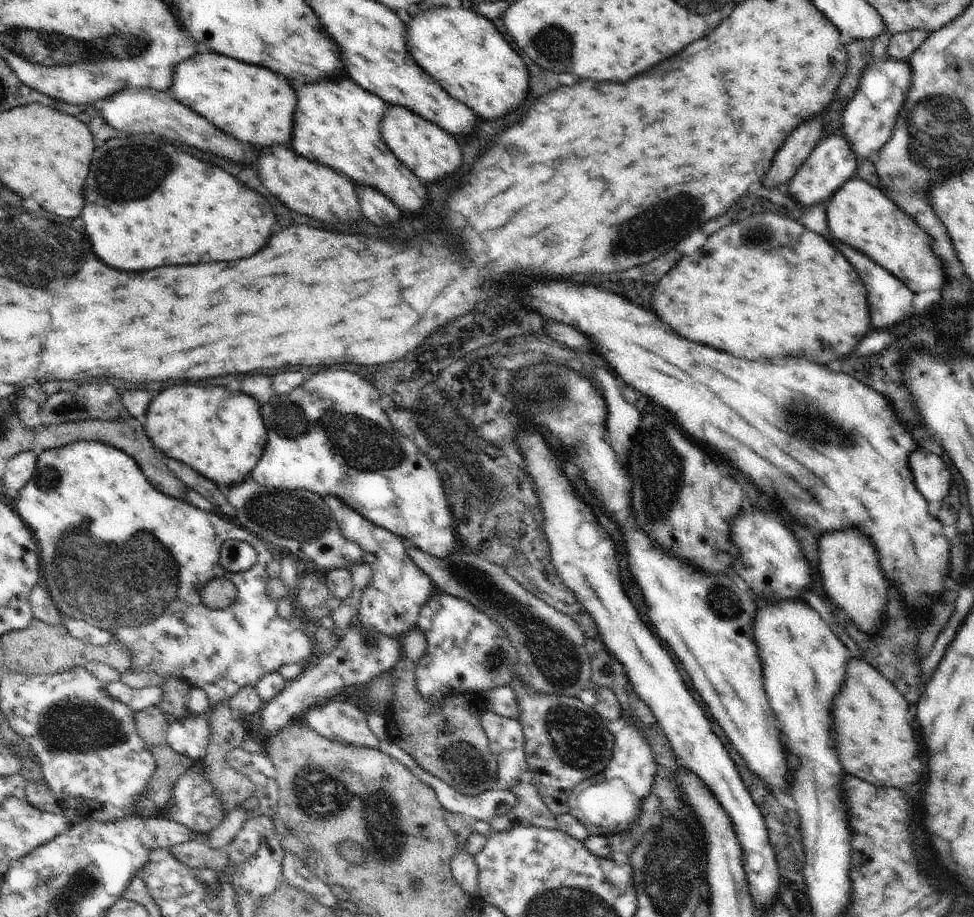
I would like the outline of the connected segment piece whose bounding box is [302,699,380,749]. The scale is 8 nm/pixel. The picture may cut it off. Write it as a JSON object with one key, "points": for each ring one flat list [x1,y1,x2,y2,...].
{"points":[[332,699,310,709,304,717,309,727,331,741,357,747,380,748,380,740,366,723,367,714,349,702]]}

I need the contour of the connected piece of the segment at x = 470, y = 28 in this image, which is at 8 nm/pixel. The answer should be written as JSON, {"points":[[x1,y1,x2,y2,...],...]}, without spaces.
{"points":[[465,5,461,9,449,6,431,8,421,11,406,24,408,50,416,58,416,62,424,68,424,72,428,72,450,96,468,104,482,118,486,120,502,118,518,110,520,104,526,100,526,94,530,90,530,76,526,64,522,62,520,54,516,58,516,52,510,48,510,44,501,36,494,23,476,14,471,6]]}

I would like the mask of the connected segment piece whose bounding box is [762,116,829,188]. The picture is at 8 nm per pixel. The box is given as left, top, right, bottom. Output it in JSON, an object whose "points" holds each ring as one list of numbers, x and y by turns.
{"points":[[821,116,813,117,812,122,804,122,780,148,780,156,776,156,762,182,764,188,778,188,780,184,789,183,828,130]]}

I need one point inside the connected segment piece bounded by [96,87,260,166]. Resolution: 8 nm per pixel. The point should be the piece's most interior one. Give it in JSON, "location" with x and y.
{"location":[150,112]}

